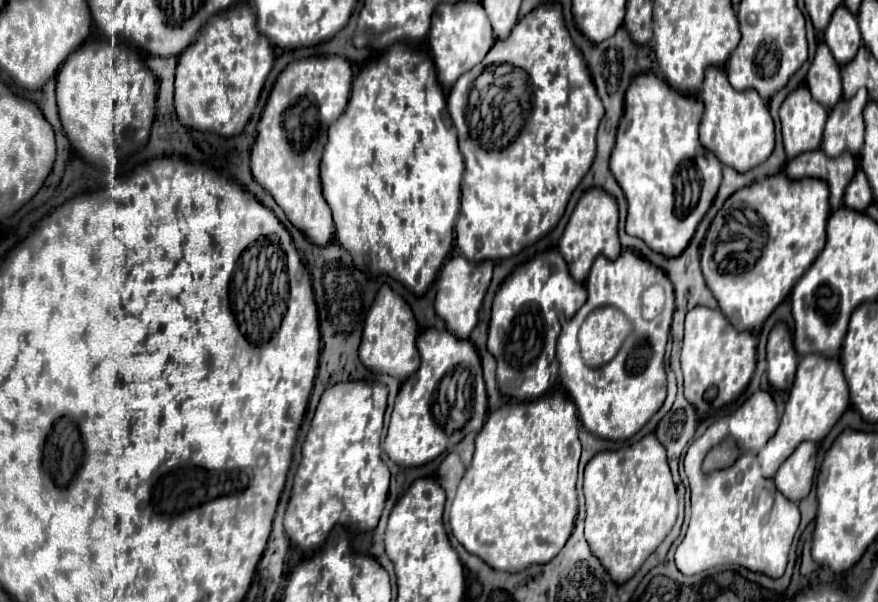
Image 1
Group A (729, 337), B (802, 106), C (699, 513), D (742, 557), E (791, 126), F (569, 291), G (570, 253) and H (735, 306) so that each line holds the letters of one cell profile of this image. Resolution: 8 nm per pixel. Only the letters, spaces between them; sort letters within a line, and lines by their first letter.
A
B E
C D
F
G
H

